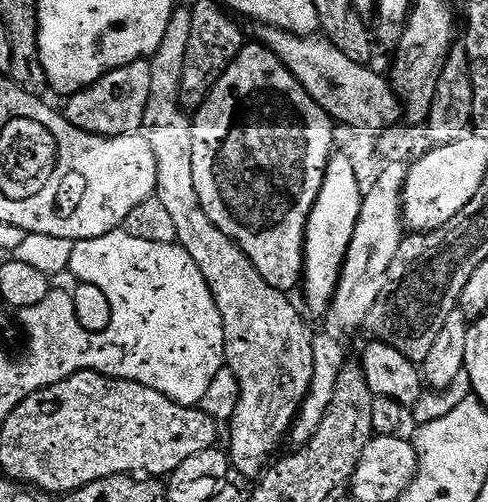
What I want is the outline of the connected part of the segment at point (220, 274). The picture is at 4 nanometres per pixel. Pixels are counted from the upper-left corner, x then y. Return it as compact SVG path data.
M175 25L166 28L163 48L155 59L155 76L151 79L155 88L143 107L141 134L153 151L157 165L154 198L159 199L169 213L179 246L193 257L194 267L207 282L219 311L219 321L223 324L225 367L235 375L239 386L236 408L229 420L230 462L241 474L258 476L268 462L267 454L294 424L295 416L303 406L303 398L311 387L309 335L307 339L303 319L298 309L287 300L290 298L266 283L237 244L225 237L225 233L221 233L221 229L217 229L199 208L191 177L191 123L188 116L186 119L175 108L184 41L183 30Z

